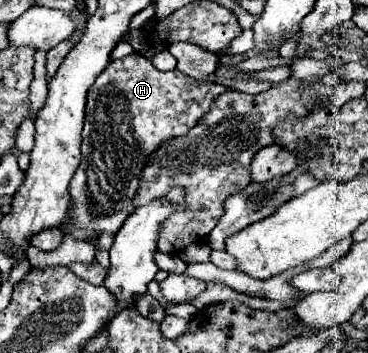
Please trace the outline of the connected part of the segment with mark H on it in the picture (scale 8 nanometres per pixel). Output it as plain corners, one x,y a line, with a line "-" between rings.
131,53
123,59
115,59
109,67
97,77
87,95
85,109
85,127
83,127
83,145
81,145
81,163
69,183
73,207
69,209
69,219
59,227
63,235
73,237
77,241
91,241
101,233
117,233
125,219
135,211
133,197
141,183
141,173
147,167
151,153
155,153
165,141
173,137
187,135
189,129
209,111
213,99
221,93
227,93
229,87
219,83
201,83
183,75
181,71
157,71
151,59

